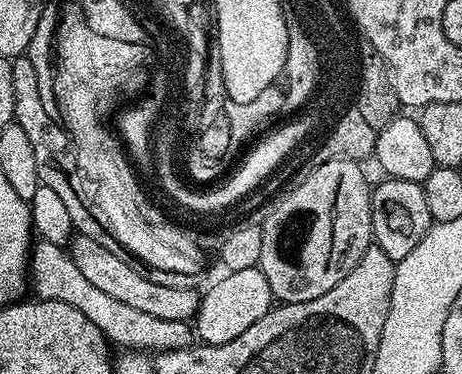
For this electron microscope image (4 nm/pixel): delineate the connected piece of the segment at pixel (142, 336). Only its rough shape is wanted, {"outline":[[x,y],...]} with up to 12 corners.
{"outline":[[61,244],[30,252],[41,299],[86,313],[109,344],[176,351],[194,331],[99,291]]}

